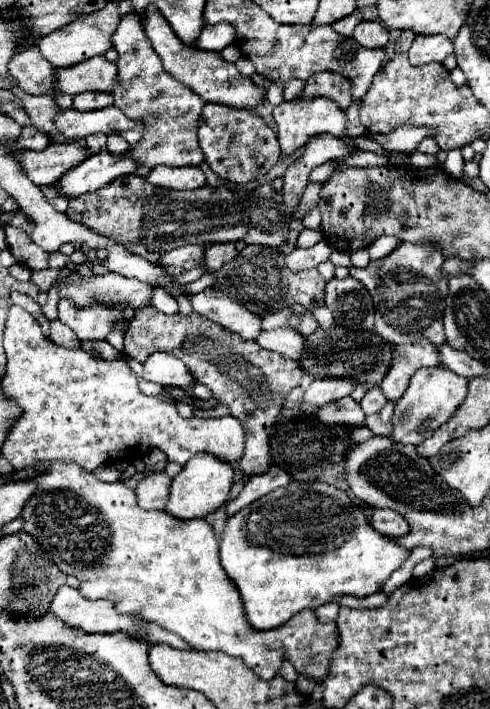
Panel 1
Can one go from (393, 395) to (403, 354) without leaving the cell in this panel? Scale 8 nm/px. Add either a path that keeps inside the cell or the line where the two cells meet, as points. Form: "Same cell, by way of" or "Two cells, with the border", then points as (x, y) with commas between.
Same cell, by way of (392, 386)

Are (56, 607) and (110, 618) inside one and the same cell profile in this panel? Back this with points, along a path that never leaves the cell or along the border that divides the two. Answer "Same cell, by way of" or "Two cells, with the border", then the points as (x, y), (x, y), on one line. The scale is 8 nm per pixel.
Same cell, by way of (83, 615)

